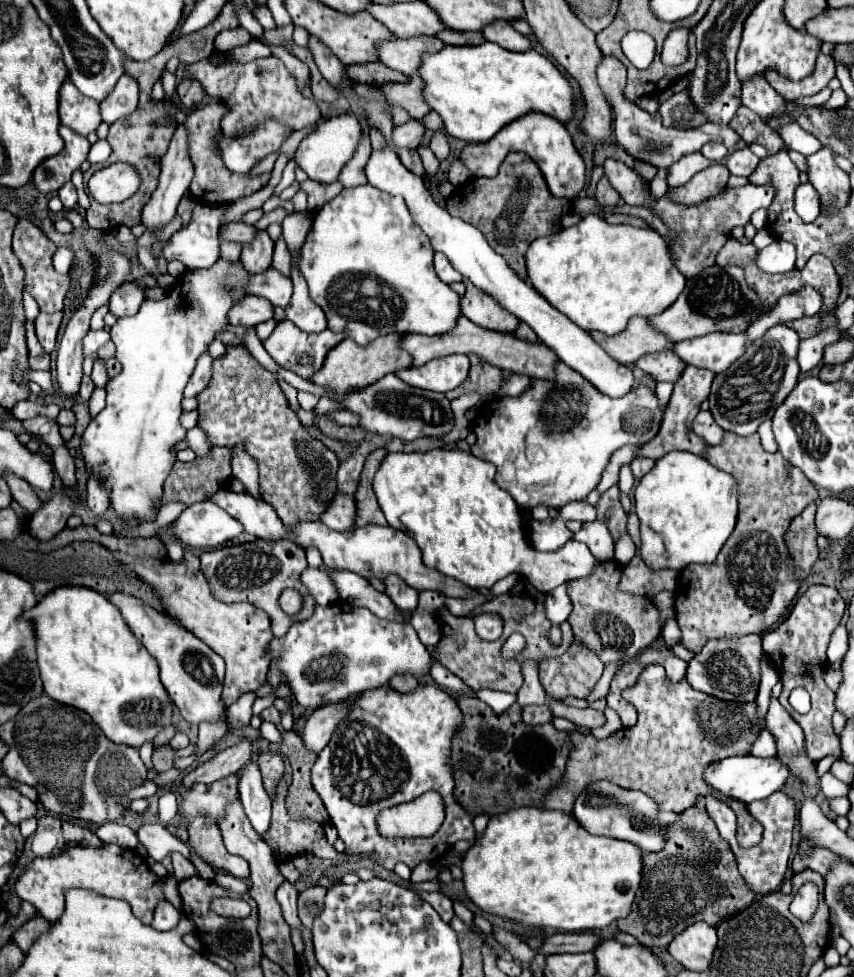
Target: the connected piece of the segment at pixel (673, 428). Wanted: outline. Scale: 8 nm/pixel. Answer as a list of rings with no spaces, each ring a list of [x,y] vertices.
[[[686,366],[680,380],[674,384],[674,392],[672,392],[672,398],[666,406],[666,414],[664,414],[664,420],[662,420],[662,426],[660,426],[656,438],[650,440],[648,444],[644,444],[642,450],[638,452],[638,456],[648,456],[652,460],[658,460],[672,450],[686,450],[686,452],[692,452],[692,454],[702,454],[704,452],[706,442],[690,430],[690,420],[698,414],[700,404],[708,398],[712,380],[714,380],[714,372],[704,370],[704,368],[696,368],[696,366]]]

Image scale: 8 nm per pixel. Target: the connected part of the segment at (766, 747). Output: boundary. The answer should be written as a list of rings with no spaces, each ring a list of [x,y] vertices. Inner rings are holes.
[[[764,728],[762,734],[758,736],[758,740],[754,742],[752,746],[752,754],[758,757],[774,757],[777,755],[777,749],[775,745],[774,736]]]

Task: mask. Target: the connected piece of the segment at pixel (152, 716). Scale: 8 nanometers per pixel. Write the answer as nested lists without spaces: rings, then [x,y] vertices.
[[[60,586],[22,614],[22,618],[34,622],[36,658],[44,692],[62,704],[88,712],[104,730],[106,738],[116,744],[140,748],[146,740],[152,740],[160,728],[172,724],[172,702],[160,682],[158,664],[144,650],[142,642],[134,638],[120,610],[104,594],[98,594],[86,586]]]

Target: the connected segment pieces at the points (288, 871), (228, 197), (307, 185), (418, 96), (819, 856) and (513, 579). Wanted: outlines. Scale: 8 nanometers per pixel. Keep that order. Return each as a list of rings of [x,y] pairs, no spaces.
[[[291,860],[278,865],[282,875],[291,883],[296,883],[300,879],[300,874],[296,870]]]
[[[210,102],[210,104],[204,104],[202,108],[192,110],[188,114],[188,118],[186,118],[188,146],[190,146],[188,152],[190,152],[190,158],[192,158],[194,168],[196,168],[196,174],[194,174],[190,192],[196,198],[204,196],[204,202],[207,201],[208,204],[232,204],[234,200],[238,200],[242,196],[248,196],[248,194],[258,192],[270,180],[270,172],[260,174],[260,176],[234,174],[234,172],[230,172],[224,166],[222,158],[218,158],[218,132],[222,132],[220,130],[220,120],[222,120],[222,114],[224,112],[226,112],[226,106],[222,106],[220,102]]]
[[[306,180],[306,182],[302,182],[300,190],[308,192],[308,212],[316,212],[316,210],[320,210],[328,200],[332,200],[342,190],[342,184],[340,182],[318,184],[318,182]]]
[[[412,76],[408,84],[384,84],[386,100],[392,106],[402,106],[410,112],[412,118],[424,118],[430,112],[430,106],[426,106],[426,100],[422,98],[422,80],[418,76]]]
[[[818,847],[818,850],[812,854],[812,858],[800,860],[800,858],[796,856],[794,862],[792,862],[792,868],[794,868],[796,872],[802,872],[802,868],[812,868],[812,870],[820,872],[822,876],[826,876],[826,872],[830,870],[830,864],[834,862],[834,858],[836,858],[836,856],[834,856],[832,852],[822,850],[821,847]]]
[[[510,574],[507,577],[499,580],[491,589],[490,592],[494,597],[508,592],[514,584],[519,580],[518,574]]]

